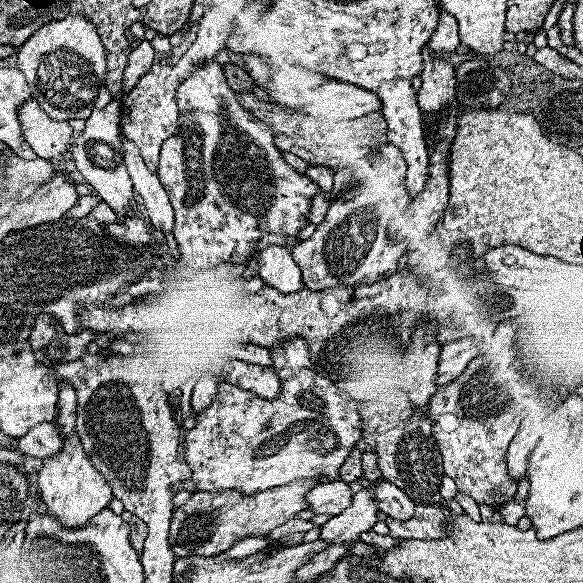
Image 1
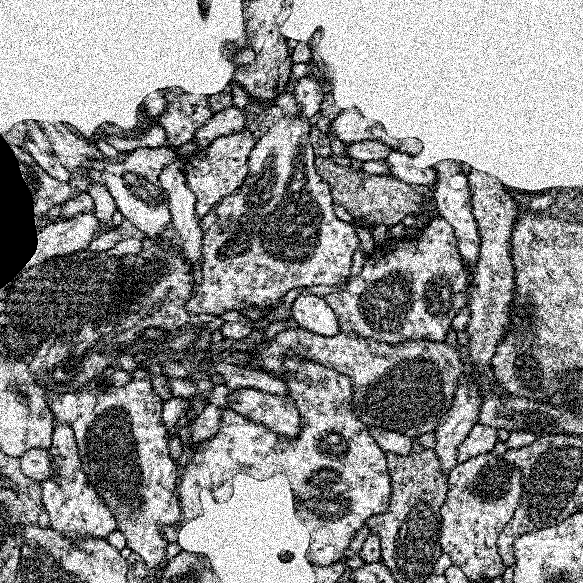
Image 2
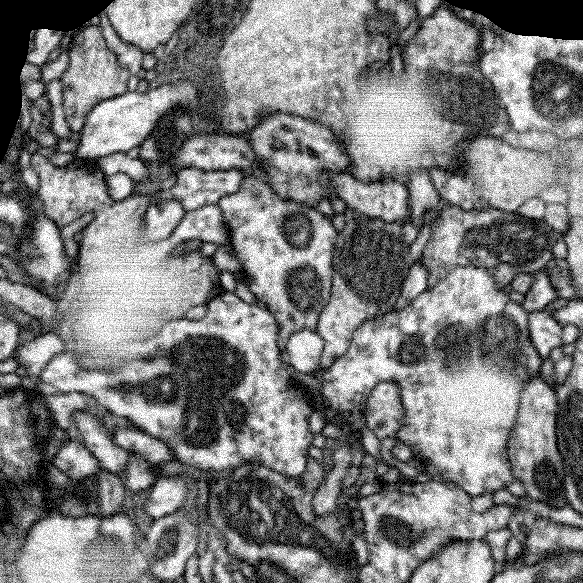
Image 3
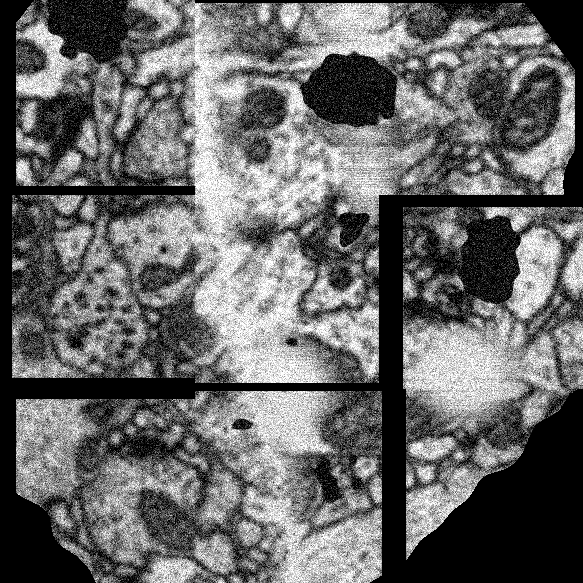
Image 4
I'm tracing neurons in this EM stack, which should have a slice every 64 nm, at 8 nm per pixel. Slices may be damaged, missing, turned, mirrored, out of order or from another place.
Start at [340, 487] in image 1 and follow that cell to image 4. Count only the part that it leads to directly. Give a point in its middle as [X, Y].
[431, 449]

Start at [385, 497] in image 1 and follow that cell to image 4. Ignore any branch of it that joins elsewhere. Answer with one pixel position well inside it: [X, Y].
[365, 469]

